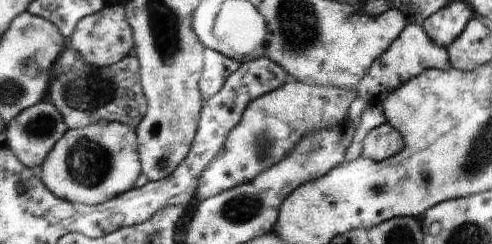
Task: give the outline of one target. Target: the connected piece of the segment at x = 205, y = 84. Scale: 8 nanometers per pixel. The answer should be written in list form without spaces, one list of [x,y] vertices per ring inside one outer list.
[[[209,48],[205,49],[204,59],[204,74],[200,82],[200,87],[201,94],[204,94],[205,98],[208,99],[219,92],[225,78],[239,68],[240,62],[227,58]]]

